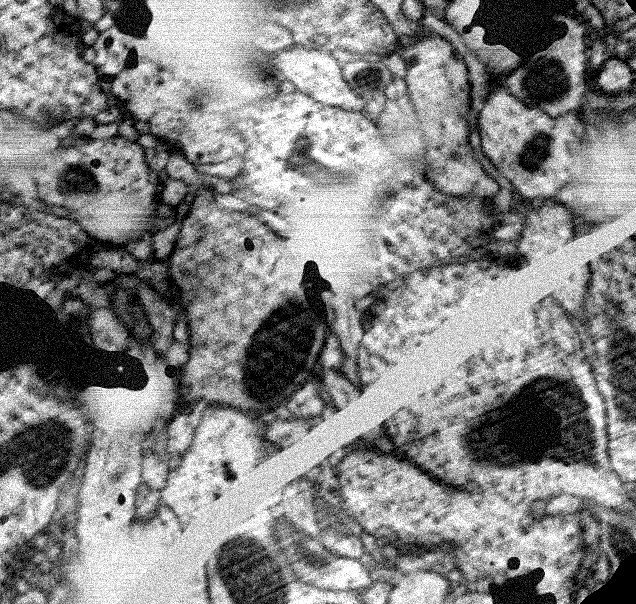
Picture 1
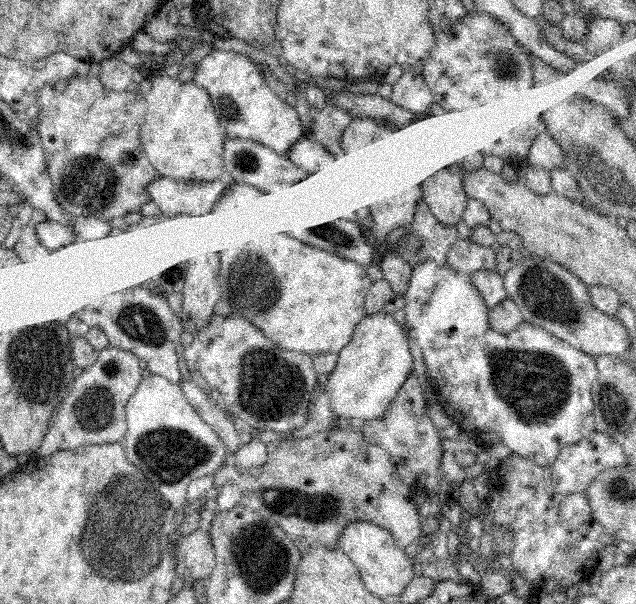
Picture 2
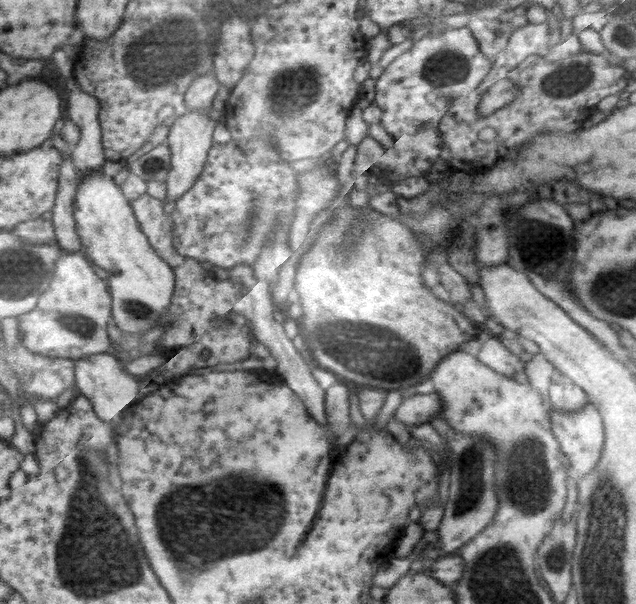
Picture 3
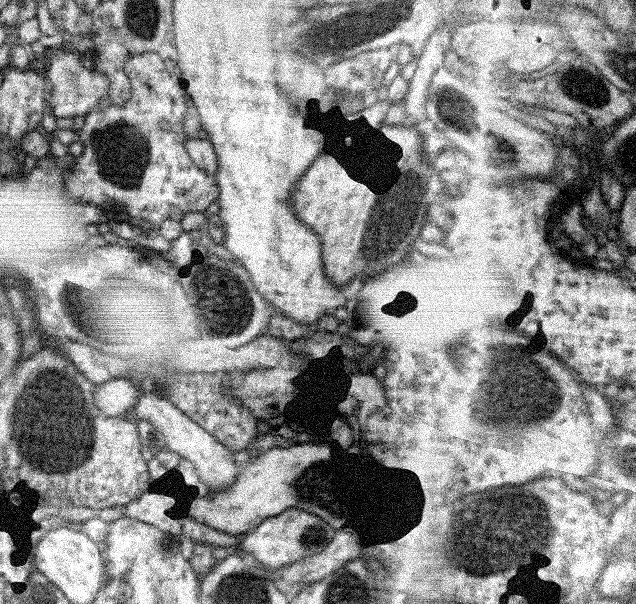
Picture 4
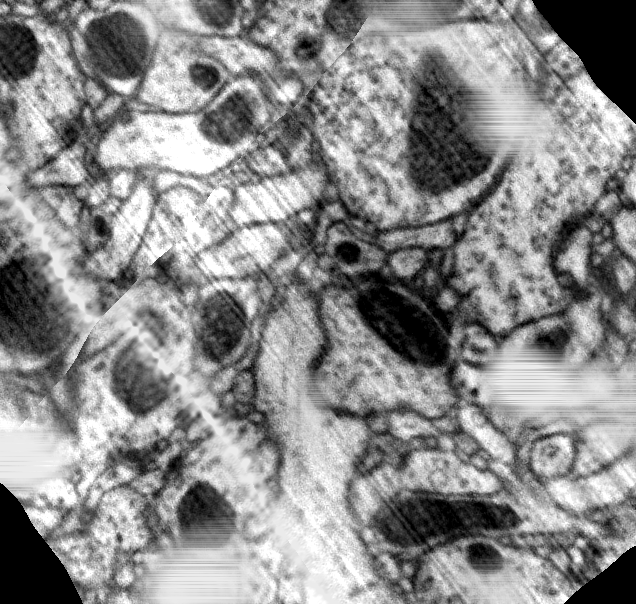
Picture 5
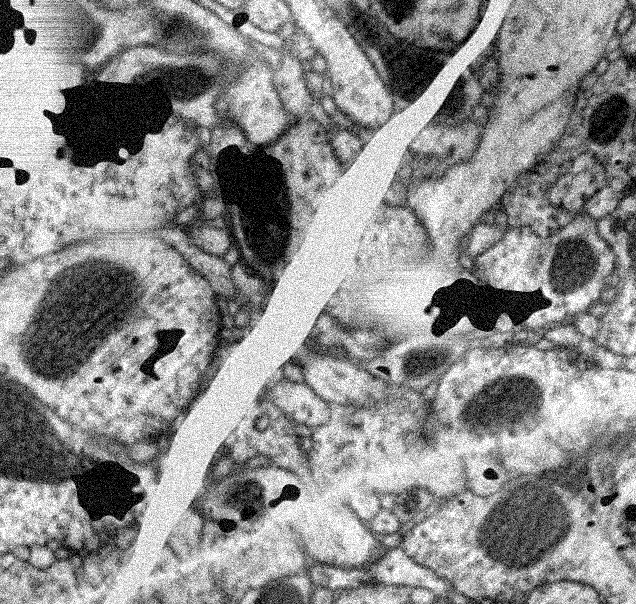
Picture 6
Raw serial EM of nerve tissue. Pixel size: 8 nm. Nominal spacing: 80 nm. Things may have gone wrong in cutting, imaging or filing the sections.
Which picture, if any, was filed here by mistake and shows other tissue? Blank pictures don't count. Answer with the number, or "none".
2

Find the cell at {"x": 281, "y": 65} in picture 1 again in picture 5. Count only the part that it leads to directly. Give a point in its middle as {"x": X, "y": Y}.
{"x": 127, "y": 231}

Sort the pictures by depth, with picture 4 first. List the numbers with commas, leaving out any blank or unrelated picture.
4, 5, 6, 3, 1

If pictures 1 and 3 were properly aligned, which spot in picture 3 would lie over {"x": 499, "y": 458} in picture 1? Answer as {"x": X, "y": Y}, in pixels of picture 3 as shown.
{"x": 257, "y": 534}

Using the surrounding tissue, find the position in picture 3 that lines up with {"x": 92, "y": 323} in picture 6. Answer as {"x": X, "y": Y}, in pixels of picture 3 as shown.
{"x": 224, "y": 495}

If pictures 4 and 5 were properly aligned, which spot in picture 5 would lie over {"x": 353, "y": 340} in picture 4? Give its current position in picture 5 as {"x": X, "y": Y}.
{"x": 324, "y": 235}

